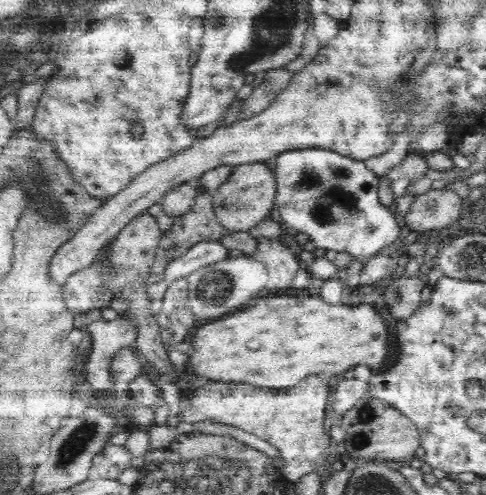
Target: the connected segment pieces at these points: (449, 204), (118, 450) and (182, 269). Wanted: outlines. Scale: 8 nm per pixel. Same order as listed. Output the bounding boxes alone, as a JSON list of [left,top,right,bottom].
[[404,188,464,232],[93,444,132,479],[164,241,230,284]]

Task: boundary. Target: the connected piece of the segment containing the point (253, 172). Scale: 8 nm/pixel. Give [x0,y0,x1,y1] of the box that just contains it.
[212,162,277,232]

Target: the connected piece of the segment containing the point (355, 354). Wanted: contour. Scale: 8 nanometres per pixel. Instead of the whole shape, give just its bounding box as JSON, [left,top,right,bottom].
[187,294,388,388]

